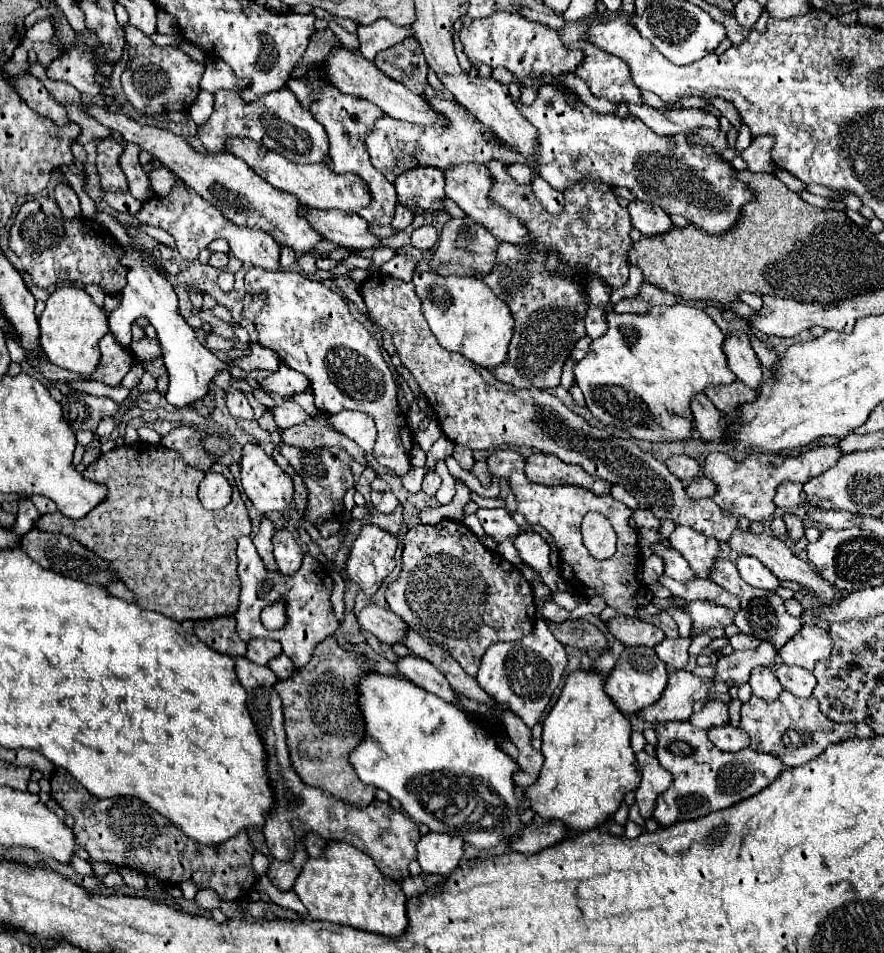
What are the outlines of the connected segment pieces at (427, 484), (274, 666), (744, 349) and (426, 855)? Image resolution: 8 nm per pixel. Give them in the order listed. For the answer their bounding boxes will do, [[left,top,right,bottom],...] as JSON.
[[421,471,441,497],[269,653,295,679],[723,331,763,389],[417,833,463,877]]

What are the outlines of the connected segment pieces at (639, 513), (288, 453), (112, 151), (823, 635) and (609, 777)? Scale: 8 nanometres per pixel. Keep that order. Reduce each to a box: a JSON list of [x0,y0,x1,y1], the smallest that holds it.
[[631,509,659,529],[279,445,353,527],[97,139,129,193],[779,625,833,669],[527,669,641,831]]

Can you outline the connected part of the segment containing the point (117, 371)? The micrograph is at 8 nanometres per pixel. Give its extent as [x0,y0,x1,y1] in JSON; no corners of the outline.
[83,333,133,385]

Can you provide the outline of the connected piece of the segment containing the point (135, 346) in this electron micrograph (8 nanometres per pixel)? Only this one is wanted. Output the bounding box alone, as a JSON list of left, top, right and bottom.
[130,337,162,361]

